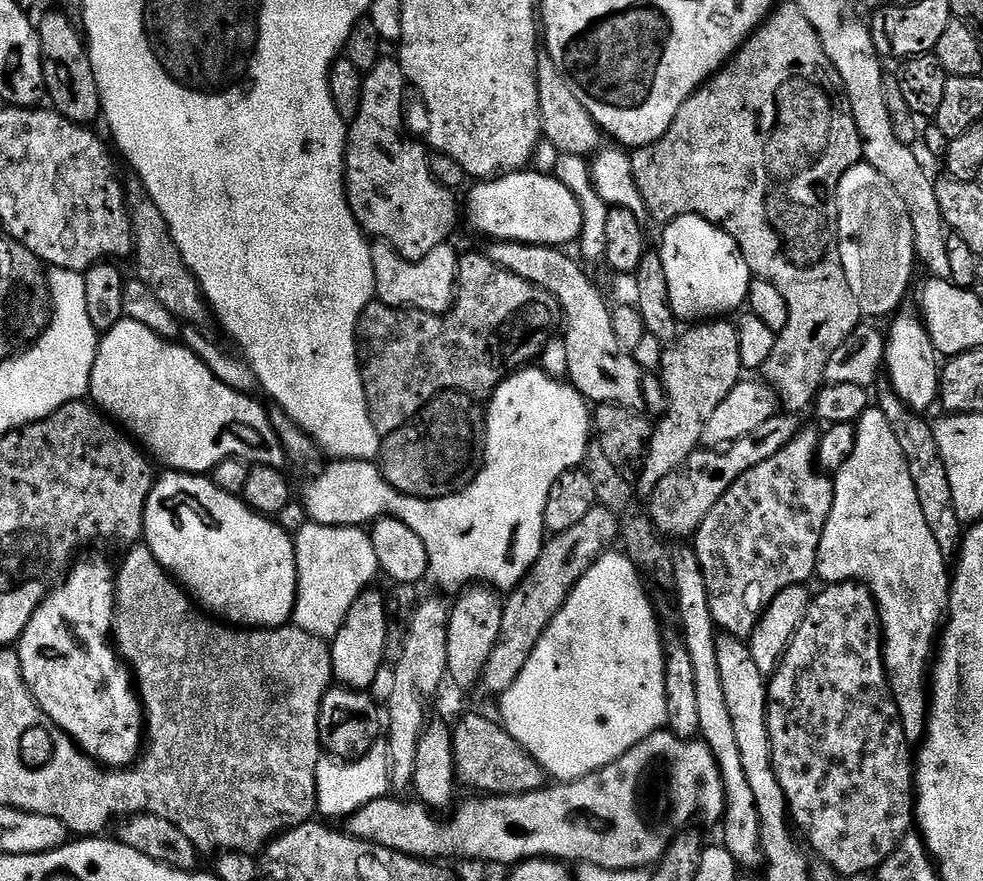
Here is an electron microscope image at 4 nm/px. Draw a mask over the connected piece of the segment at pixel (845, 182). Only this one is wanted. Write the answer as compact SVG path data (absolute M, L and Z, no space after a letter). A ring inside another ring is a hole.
M859 163L840 175L836 187L836 239L840 241L842 270L846 270L846 282L854 302L858 302L861 313L868 316L891 317L901 307L904 295L912 282L912 270L918 266L914 246L914 226L906 210L906 202L894 194L894 186L866 163Z

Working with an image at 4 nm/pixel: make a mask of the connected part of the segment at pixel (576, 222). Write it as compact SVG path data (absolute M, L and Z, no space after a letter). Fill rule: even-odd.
M508 170L505 176L497 180L484 180L468 192L468 224L477 228L482 235L492 240L517 240L523 244L547 244L549 246L575 245L580 238L583 226L582 206L578 198L552 174L537 170Z

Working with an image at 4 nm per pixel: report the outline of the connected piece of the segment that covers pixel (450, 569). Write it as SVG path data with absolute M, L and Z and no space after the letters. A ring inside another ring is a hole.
M528 366L509 375L487 401L480 470L460 492L433 500L403 496L392 489L373 461L336 460L328 462L332 464L326 465L324 472L318 473L305 486L302 503L313 524L364 526L377 519L376 492L384 492L383 511L410 526L410 530L422 538L431 579L436 579L444 588L455 590L477 582L497 590L511 590L524 580L545 546L544 511L546 498L550 498L550 486L554 486L563 472L579 469L583 465L593 428L589 401L581 396L577 388L563 379L548 375L540 366Z

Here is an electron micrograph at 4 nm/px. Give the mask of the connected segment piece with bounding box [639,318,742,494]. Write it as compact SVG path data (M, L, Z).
M713 318L685 327L665 347L658 379L664 383L662 391L666 397L666 407L655 421L652 439L648 441L648 451L644 453L639 469L640 488L644 494L651 494L658 482L670 474L670 470L674 470L689 454L701 447L702 430L710 414L722 406L722 398L726 398L726 394L730 394L730 390L740 383L742 369L735 323L728 318Z

